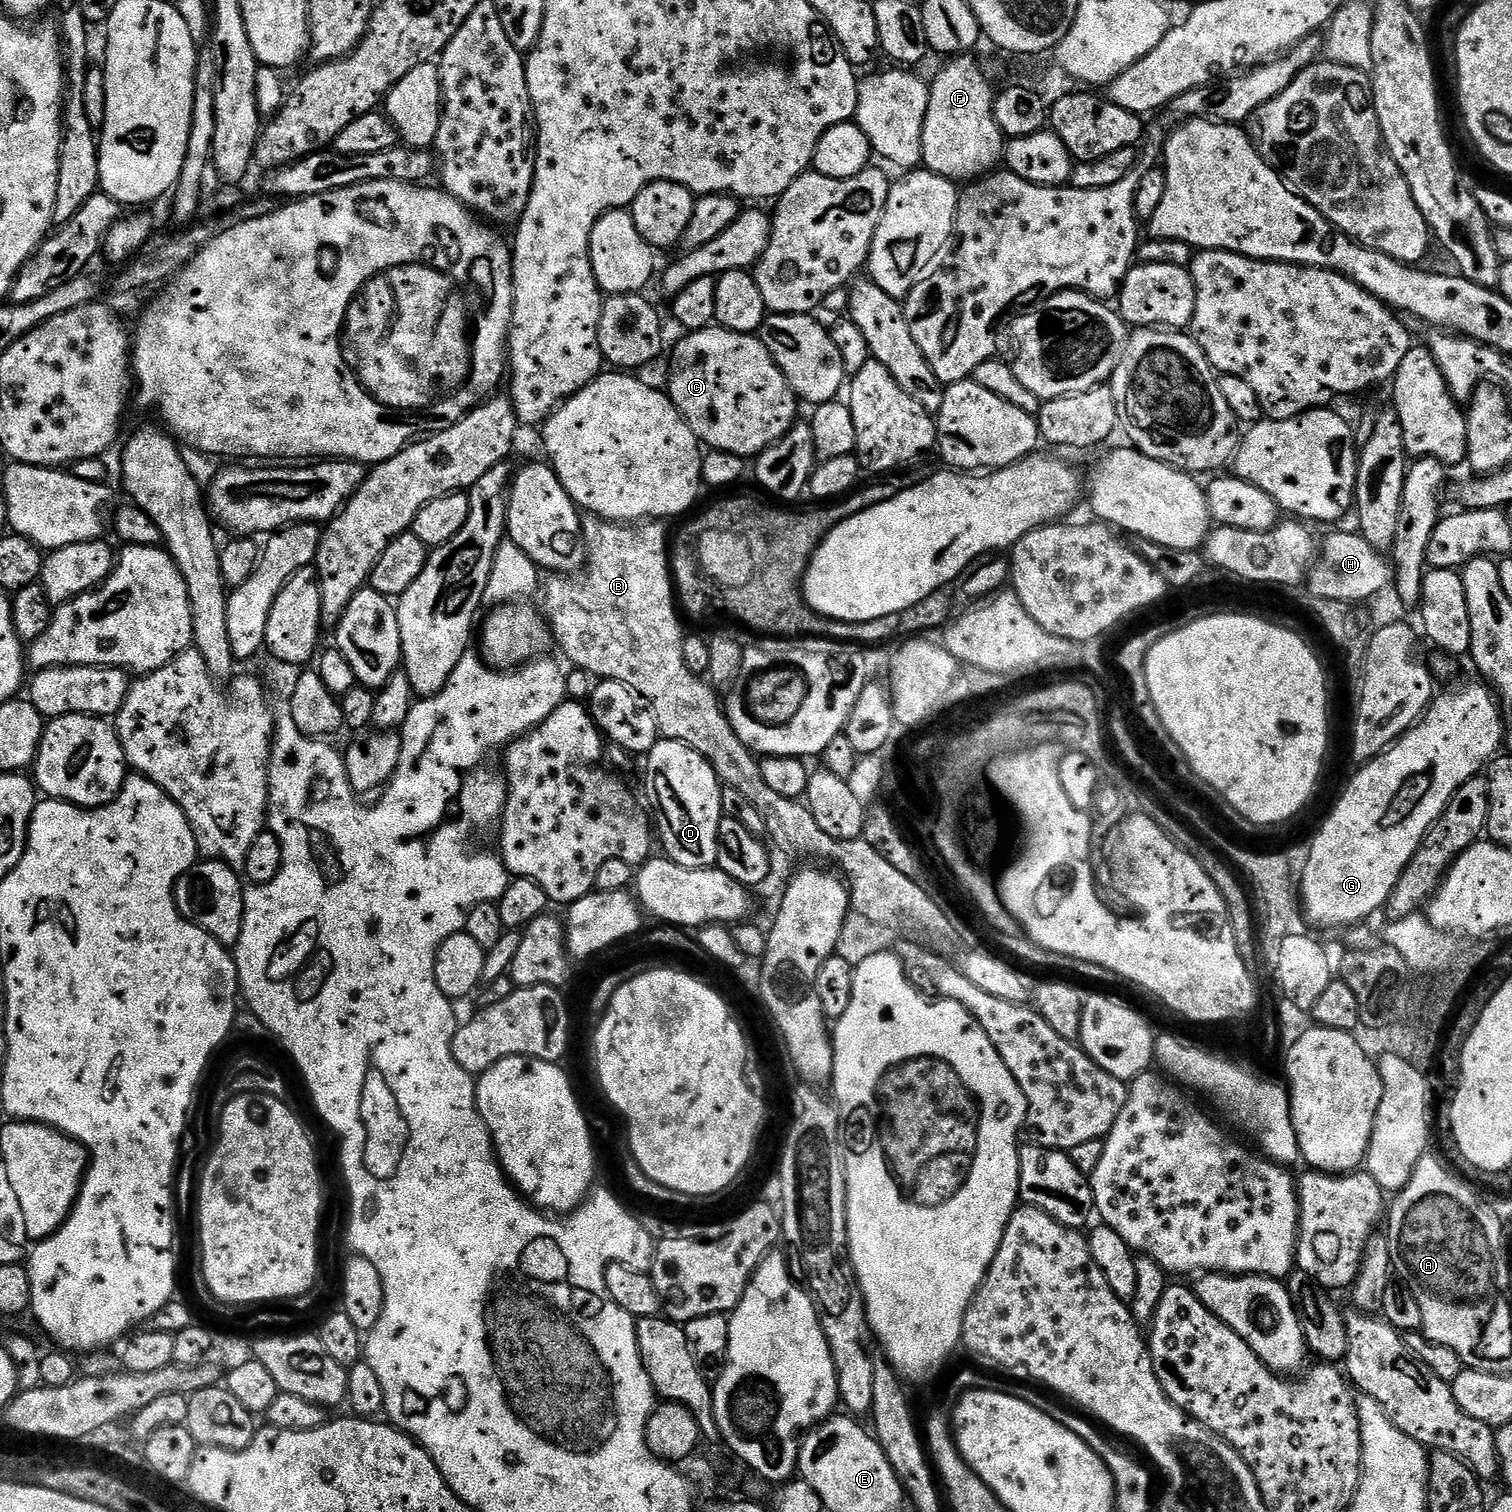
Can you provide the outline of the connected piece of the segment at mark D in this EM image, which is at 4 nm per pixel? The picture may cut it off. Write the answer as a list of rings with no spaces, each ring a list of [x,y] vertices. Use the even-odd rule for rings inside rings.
[[[659,739],[656,745],[646,753],[644,764],[644,792],[648,795],[647,807],[654,813],[654,828],[658,833],[658,844],[664,847],[663,855],[683,868],[710,868],[716,864],[718,854],[718,830],[723,817],[722,785],[716,771],[698,754],[682,742]]]

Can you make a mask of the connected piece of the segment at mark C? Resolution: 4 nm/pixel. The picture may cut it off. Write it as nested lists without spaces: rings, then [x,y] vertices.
[[[709,326],[685,337],[672,352],[666,391],[701,445],[755,458],[797,423],[798,397],[759,335]]]

